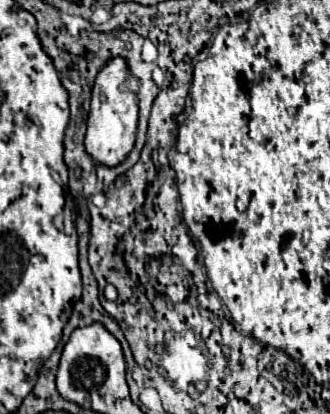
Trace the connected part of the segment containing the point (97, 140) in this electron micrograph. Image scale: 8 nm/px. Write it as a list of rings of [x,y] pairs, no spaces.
[[[111,58],[99,70],[93,92],[91,92],[91,110],[89,110],[89,120],[87,120],[85,148],[97,162],[105,166],[117,166],[119,162],[123,162],[135,144],[139,98],[135,92],[121,88],[121,84],[129,76],[131,74],[129,74],[129,66],[125,58]]]

